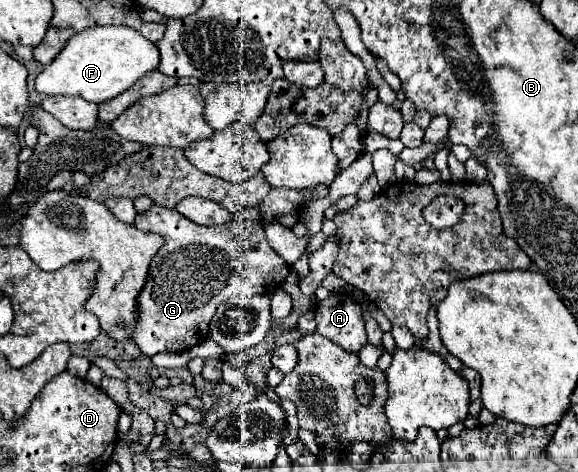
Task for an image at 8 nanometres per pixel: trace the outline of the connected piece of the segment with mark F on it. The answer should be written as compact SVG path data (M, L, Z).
M99 26L87 28L79 36L73 36L67 42L67 48L59 52L59 56L45 66L45 70L37 76L35 88L47 96L81 96L89 102L101 104L107 102L121 92L129 90L139 78L159 66L159 50L155 44L145 40L139 32L127 26Z

